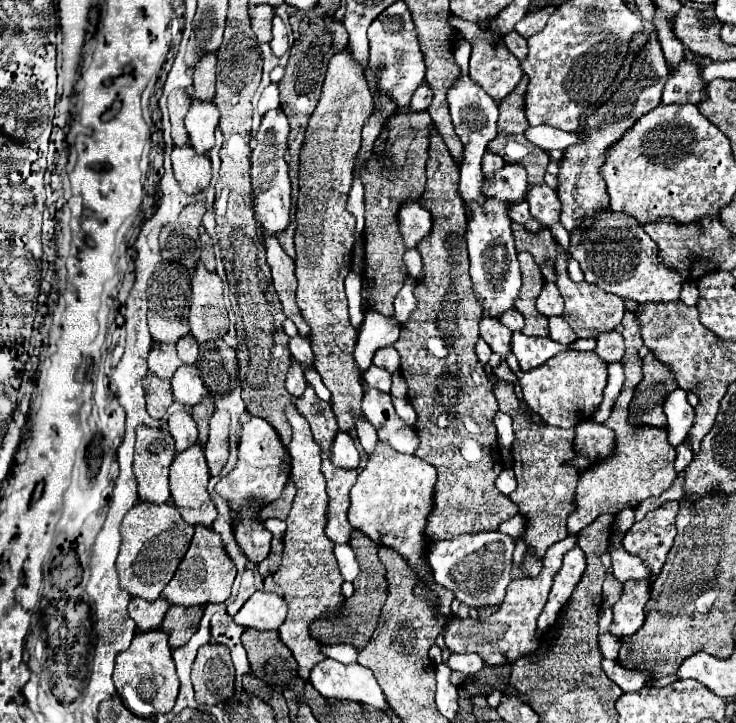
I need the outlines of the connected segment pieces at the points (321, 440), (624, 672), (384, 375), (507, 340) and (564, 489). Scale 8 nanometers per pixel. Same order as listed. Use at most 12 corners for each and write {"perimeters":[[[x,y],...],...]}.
{"perimeters":[[[305,388],[295,406],[329,452],[339,430],[333,408]],[[605,660],[603,670],[623,692],[639,690],[645,672],[627,670],[617,660]],[[379,366],[363,374],[365,382],[381,392],[389,392],[391,374]],[[483,312],[481,338],[501,358],[511,352],[511,330]],[[495,376],[499,410],[513,418],[523,542],[541,558],[567,536],[579,470],[575,428],[533,422]]]}

